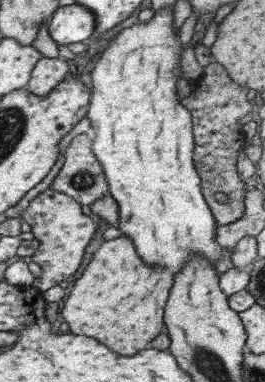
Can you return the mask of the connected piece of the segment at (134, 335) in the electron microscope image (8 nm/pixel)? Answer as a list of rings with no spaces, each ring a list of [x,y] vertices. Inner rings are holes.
[[[123,234],[99,246],[67,296],[61,316],[73,334],[91,336],[107,344],[113,352],[133,356],[145,348],[143,344],[149,344],[157,334],[161,334],[163,308],[171,286],[171,272],[167,268],[151,268],[143,264],[133,242]]]

